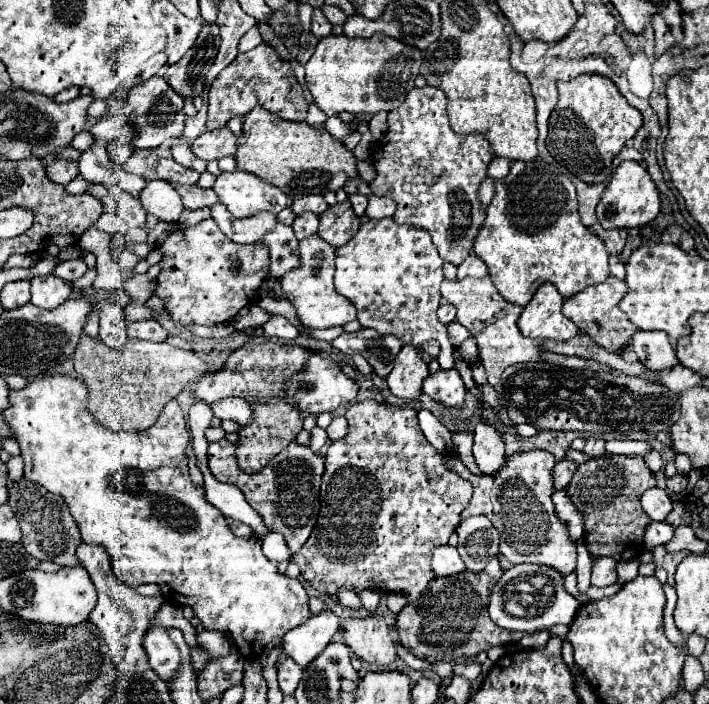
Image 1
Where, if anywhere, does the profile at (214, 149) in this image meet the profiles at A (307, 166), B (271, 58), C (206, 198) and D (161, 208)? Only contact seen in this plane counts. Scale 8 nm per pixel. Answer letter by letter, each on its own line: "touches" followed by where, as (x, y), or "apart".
A: touches (236, 146)
B: touches (218, 129)
C: apart
D: apart

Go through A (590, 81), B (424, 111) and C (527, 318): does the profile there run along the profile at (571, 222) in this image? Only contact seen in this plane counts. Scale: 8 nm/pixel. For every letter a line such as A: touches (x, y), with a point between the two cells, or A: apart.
A: touches (564, 169)
B: touches (481, 228)
C: touches (541, 285)

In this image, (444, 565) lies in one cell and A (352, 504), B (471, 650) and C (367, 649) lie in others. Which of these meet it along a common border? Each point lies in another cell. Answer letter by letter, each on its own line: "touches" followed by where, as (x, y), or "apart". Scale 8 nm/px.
A: touches (431, 558)
B: touches (451, 575)
C: apart

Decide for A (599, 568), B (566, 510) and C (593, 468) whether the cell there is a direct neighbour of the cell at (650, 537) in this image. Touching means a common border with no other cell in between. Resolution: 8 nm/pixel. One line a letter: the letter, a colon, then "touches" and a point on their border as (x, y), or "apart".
A: apart
B: apart
C: touches (643, 536)

